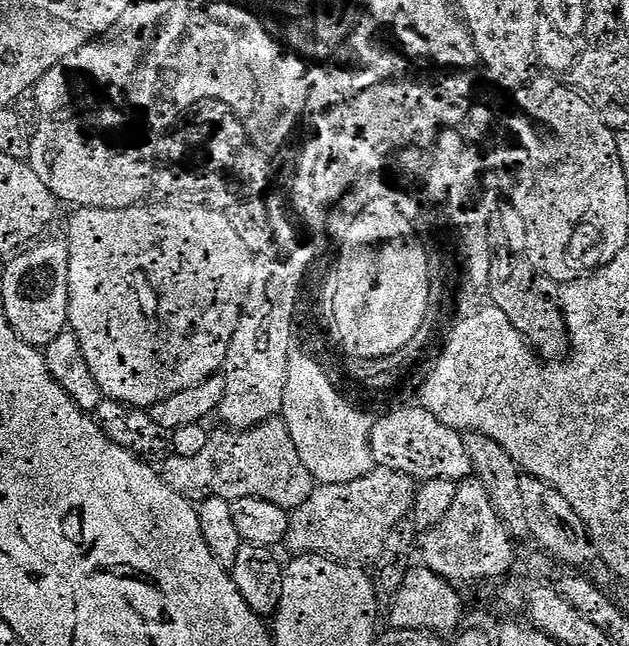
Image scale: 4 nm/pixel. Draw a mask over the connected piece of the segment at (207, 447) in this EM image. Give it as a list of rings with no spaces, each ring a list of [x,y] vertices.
[[[273,418],[253,428],[219,431],[193,456],[169,455],[163,461],[162,475],[166,487],[193,502],[210,498],[229,502],[264,499],[287,510],[302,506],[302,502],[310,498],[314,487],[312,475],[306,470],[302,458],[298,458],[294,438],[290,438],[290,430],[283,418]]]

